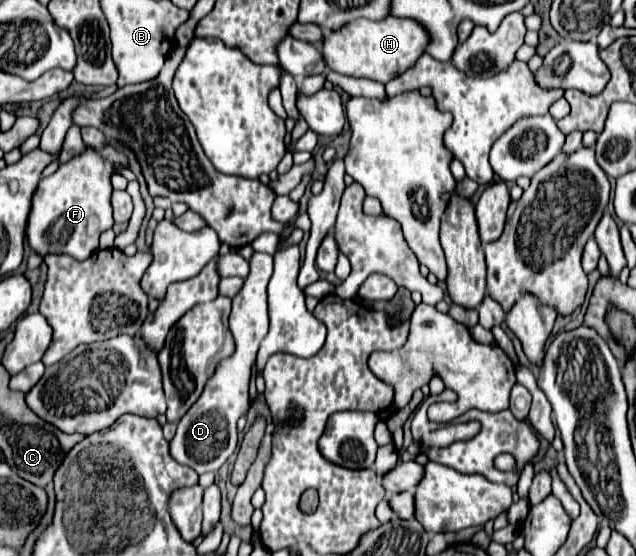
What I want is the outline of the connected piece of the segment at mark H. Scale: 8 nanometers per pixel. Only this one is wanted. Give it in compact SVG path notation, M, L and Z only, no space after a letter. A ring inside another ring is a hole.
M387 17L383 21L367 21L355 19L347 27L325 37L323 57L327 65L349 77L365 77L379 83L387 83L407 69L411 69L417 59L427 51L431 43L429 31L415 19L405 17Z

